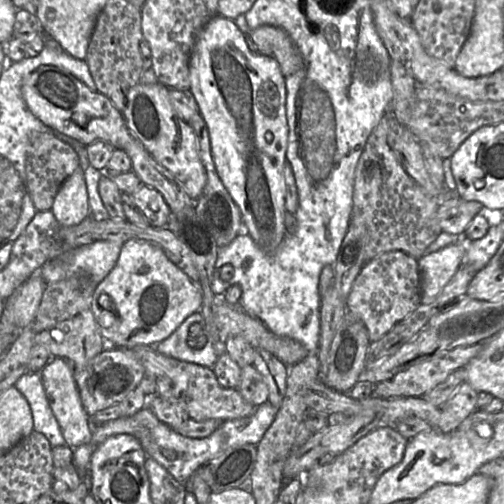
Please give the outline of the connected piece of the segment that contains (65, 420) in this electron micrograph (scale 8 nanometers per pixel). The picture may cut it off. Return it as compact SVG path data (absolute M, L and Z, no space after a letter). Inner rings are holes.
M55 357L40 371L40 374L47 399L60 425L66 445L76 448L88 444L92 438L92 418L87 414L81 402L74 378L74 366L61 357Z

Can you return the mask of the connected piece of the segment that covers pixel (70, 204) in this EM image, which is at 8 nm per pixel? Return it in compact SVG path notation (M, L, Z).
M78 167L63 183L50 209L63 226L75 226L90 214L84 171Z

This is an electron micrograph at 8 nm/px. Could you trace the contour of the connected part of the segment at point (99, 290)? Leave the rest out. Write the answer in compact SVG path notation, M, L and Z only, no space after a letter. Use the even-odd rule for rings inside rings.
M128 240L112 271L97 285L90 310L109 345L133 348L156 346L201 307L202 295L197 286L159 247Z

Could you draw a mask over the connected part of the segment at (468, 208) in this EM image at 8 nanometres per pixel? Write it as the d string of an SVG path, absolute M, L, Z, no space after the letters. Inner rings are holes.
M457 195L440 203L437 220L442 232L463 236L473 218L482 213L486 212L479 202L466 201Z

